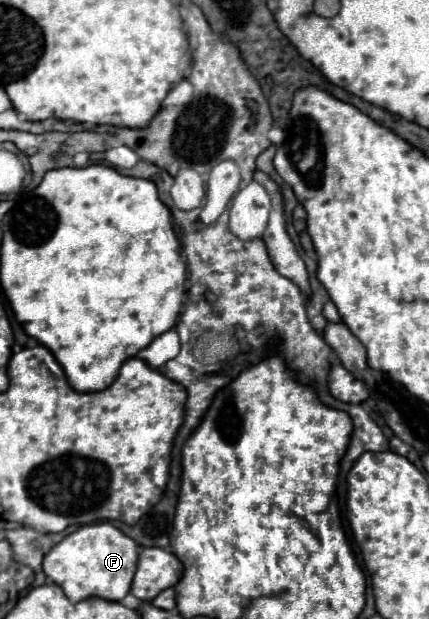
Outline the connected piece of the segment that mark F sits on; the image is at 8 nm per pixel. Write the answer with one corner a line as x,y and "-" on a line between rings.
94,523
76,529
58,545
54,545
44,557
44,573
52,583
60,585
66,597
74,603
92,595
100,595
110,601
122,601
130,591
136,559
138,545
128,535
110,523

